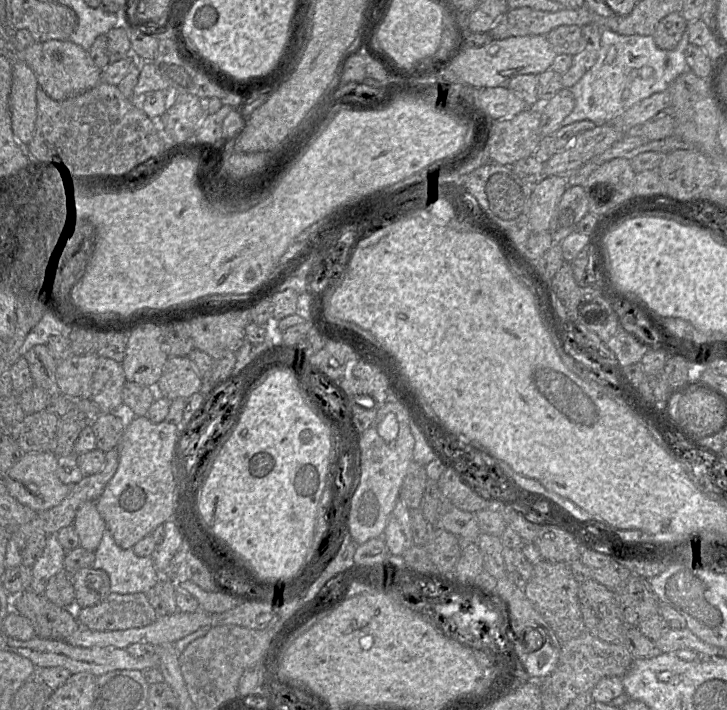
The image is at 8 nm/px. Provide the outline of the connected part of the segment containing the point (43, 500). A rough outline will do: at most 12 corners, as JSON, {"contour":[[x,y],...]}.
{"contour":[[53,451],[23,453],[3,479],[35,512],[70,491]]}

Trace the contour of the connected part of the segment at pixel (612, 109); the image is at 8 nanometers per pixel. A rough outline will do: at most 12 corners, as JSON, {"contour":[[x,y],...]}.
{"contour":[[602,29],[561,126],[612,122],[690,71],[674,50]]}

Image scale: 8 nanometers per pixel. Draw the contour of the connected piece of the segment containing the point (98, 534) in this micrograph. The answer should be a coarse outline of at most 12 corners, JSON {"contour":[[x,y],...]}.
{"contour":[[96,501],[80,505],[79,545],[95,552],[106,531]]}

